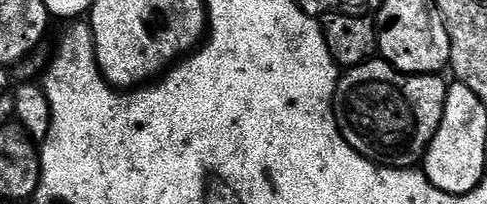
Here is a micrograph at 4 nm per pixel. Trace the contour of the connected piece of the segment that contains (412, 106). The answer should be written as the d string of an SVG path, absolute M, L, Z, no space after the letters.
M371 59L362 65L347 68L339 76L338 89L334 92L334 114L338 120L338 130L357 153L375 161L377 165L389 165L395 169L417 166L425 158L444 119L448 88L448 81L444 78L436 73L401 73L381 59Z

